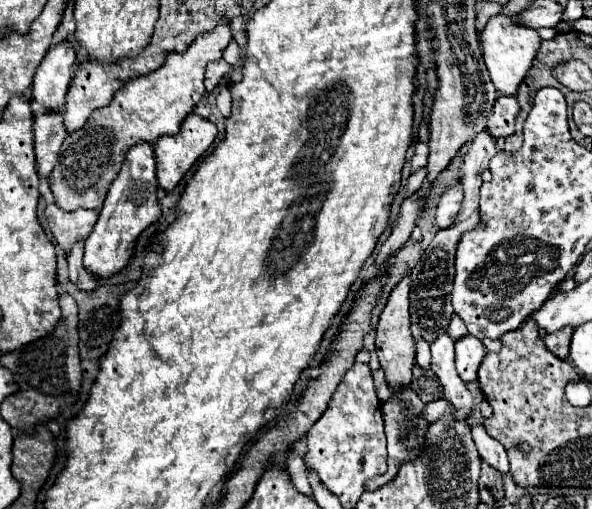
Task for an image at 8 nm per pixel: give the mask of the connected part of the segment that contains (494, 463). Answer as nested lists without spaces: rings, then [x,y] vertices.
[[[472,424],[472,434],[474,434],[474,442],[476,442],[478,450],[480,450],[480,456],[492,468],[496,468],[500,474],[510,474],[506,448],[498,440],[492,440],[492,436],[488,436],[484,426],[480,426],[480,424]]]

